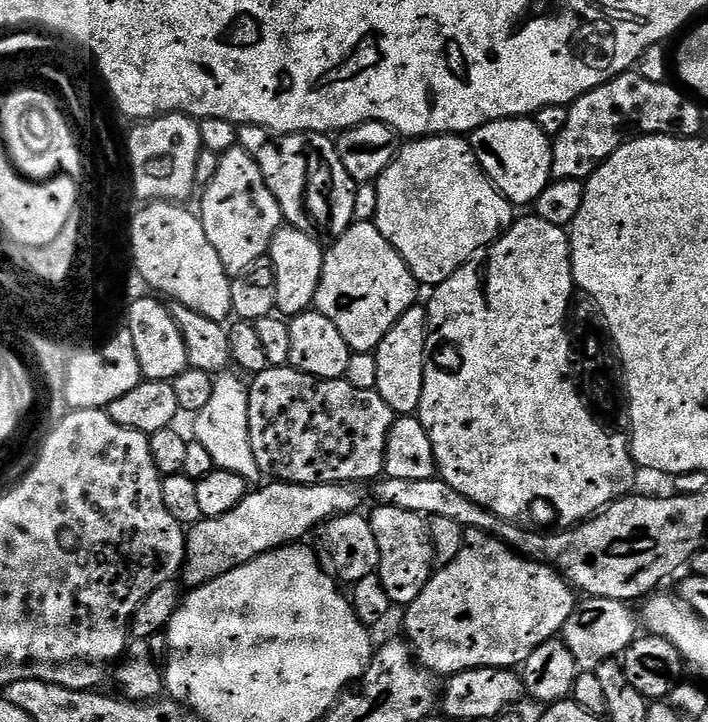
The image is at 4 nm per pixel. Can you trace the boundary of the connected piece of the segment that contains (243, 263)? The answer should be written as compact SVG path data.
M237 146L223 153L220 156L214 178L210 178L210 182L203 185L202 192L204 192L204 197L200 200L198 215L206 230L206 238L210 238L210 246L214 246L218 258L222 258L222 266L228 275L234 277L242 270L254 266L254 262L265 259L268 256L268 247L272 244L274 234L282 226L282 217L274 194L270 194L270 186L266 186L262 178L262 170L258 170L258 162L250 158L248 151Z

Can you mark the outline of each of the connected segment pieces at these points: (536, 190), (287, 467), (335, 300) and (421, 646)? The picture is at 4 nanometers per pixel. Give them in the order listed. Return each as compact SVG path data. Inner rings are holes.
M532 118L490 120L470 134L470 143L480 163L480 169L488 175L492 185L513 206L535 205L538 194L546 190L552 180L552 145Z
M269 366L266 370L255 373L248 384L248 401L250 402L250 450L254 450L254 462L258 462L260 472L272 477L273 481L286 484L351 484L359 485L359 480L372 480L376 482L384 476L384 455L386 442L392 429L394 414L390 406L374 390L358 390L358 386L350 386L348 380L323 380L314 378L310 374L302 374L296 368L285 366L274 368Z
M354 222L327 245L314 308L338 326L353 352L375 353L390 326L417 303L416 288L416 277L375 223Z
M469 528L454 559L437 567L422 594L403 609L404 632L420 667L440 678L451 678L475 668L519 669L542 642L559 637L566 618L576 609L577 593L554 568L512 551L487 532Z

